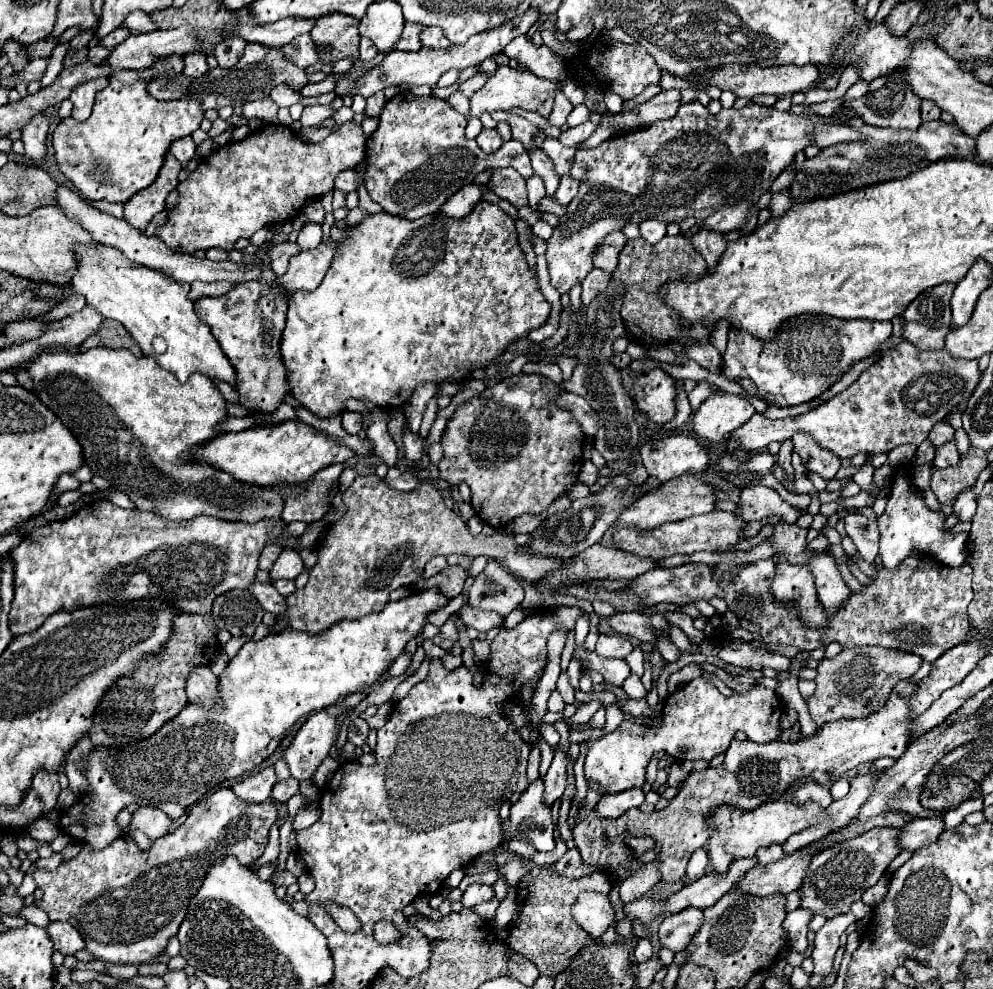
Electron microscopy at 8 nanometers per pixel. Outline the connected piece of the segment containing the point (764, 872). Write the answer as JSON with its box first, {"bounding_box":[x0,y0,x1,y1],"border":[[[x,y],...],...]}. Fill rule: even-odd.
{"bounding_box":[734,851,810,897],"border":[[[796,851],[794,855],[786,855],[782,861],[772,863],[772,865],[768,865],[768,867],[758,865],[749,870],[746,875],[736,883],[734,889],[738,889],[738,891],[743,894],[759,897],[772,897],[772,895],[778,895],[778,893],[782,893],[782,895],[792,893],[792,891],[796,891],[796,889],[800,887],[802,877],[804,877],[804,873],[806,873],[806,869],[808,869],[808,861],[810,861],[810,855],[808,855],[806,851]]]}

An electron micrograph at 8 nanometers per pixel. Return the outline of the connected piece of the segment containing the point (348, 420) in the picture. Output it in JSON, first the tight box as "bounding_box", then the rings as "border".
{"bounding_box":[342,411,364,435],"border":[[[344,411],[344,413],[342,413],[342,427],[344,427],[346,433],[358,435],[360,429],[364,427],[364,425],[362,425],[362,415],[360,415],[360,413],[354,413],[354,411]]]}

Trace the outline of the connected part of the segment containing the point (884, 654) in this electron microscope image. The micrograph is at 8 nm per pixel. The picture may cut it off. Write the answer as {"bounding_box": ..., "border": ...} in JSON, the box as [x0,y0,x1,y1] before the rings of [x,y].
{"bounding_box":[808,647,924,727],"border":[[[844,647],[836,657],[824,657],[818,665],[816,677],[816,693],[808,699],[808,709],[818,727],[828,721],[842,718],[866,718],[888,701],[892,687],[904,679],[912,677],[924,659],[918,655],[896,651],[896,649],[882,649],[882,647]]]}

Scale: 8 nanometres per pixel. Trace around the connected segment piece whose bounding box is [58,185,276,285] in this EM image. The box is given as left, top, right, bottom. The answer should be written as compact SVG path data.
M60 187L58 189L58 205L64 209L64 213L72 219L76 219L78 223L82 223L84 229L88 229L92 233L92 237L102 243L102 245L110 245L118 251L122 251L128 259L132 259L134 263L140 263L140 265L146 265L154 271L160 271L160 273L168 273L172 279L176 281L182 281L182 283L192 283L192 281L230 281L230 283L244 283L244 281L252 281L252 279L258 279L258 281L264 281L264 283L272 283L274 281L274 273L270 267L262 265L262 267L254 267L254 269L248 269L244 265L238 265L238 263L232 263L232 261L210 261L210 259L198 259L194 255L186 255L186 253L180 253L180 251L174 251L170 249L168 245L164 245L164 241L160 237L146 237L142 231L130 227L124 219L116 219L108 213L102 213L102 211L96 211L92 207L88 207L74 191L70 191L68 187Z

